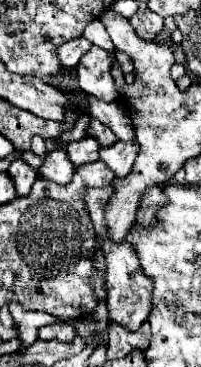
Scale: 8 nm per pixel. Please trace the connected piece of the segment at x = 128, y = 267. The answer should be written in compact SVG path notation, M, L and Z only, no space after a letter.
M126 242L108 244L104 252L106 252L106 286L108 286L110 320L124 326L130 332L136 332L150 312L152 282L142 276L140 264L136 264L136 254L132 252L132 248L128 248Z

